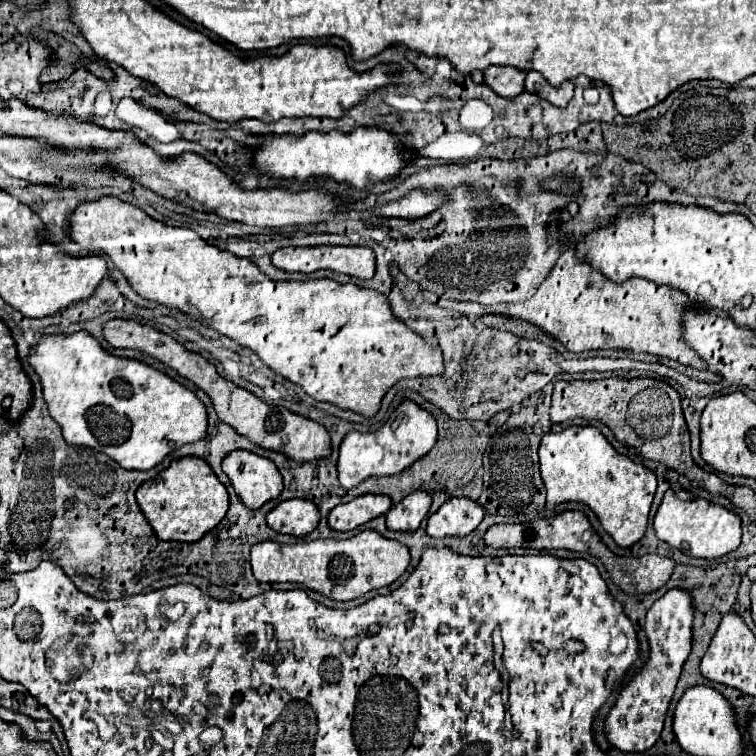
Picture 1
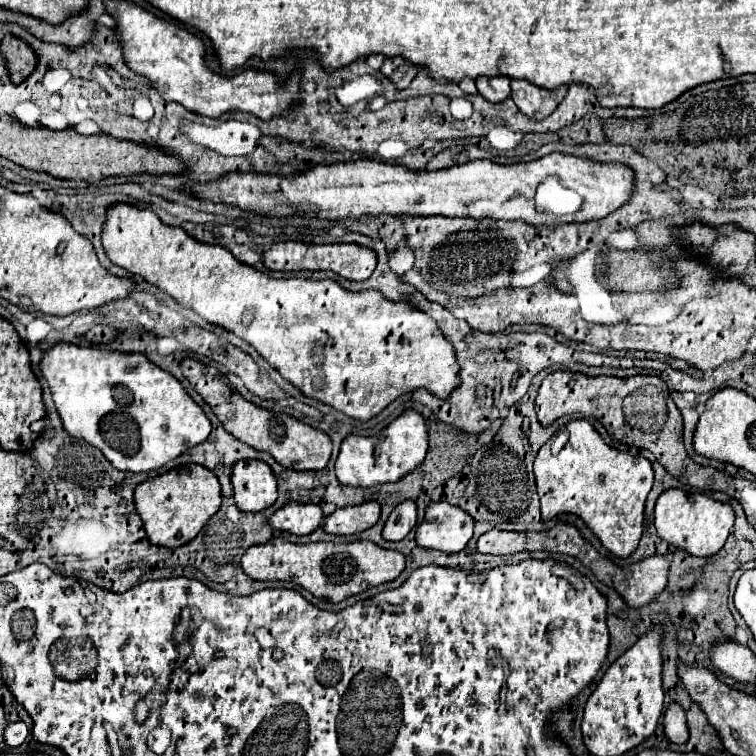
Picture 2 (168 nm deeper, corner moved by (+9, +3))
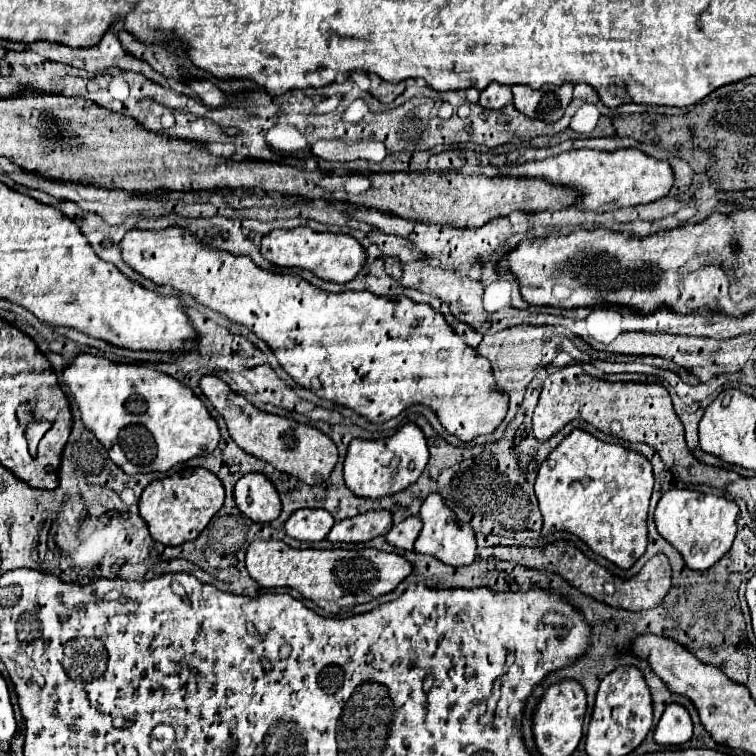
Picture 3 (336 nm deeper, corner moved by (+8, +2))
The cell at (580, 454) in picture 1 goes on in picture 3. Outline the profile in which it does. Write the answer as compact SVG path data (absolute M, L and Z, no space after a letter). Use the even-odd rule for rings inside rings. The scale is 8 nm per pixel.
M575 428L555 452L541 464L535 480L535 496L543 514L543 536L565 530L581 538L595 554L611 560L623 570L629 570L647 548L647 508L653 490L651 464L645 456L627 450L619 444L607 444Z

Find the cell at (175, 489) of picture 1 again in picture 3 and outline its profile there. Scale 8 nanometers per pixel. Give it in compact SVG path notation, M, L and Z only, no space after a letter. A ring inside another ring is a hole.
M203 468L199 472L193 472L191 476L173 474L169 478L151 482L151 486L147 486L141 494L139 512L147 522L151 536L157 542L163 542L167 546L177 546L177 544L195 540L203 532L209 520L223 506L223 498L225 498L225 492L223 492L221 480L213 472Z

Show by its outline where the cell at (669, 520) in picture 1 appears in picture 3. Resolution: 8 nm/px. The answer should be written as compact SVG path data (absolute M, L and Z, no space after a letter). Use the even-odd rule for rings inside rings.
M673 488L665 492L655 508L655 524L657 532L679 550L685 564L691 570L705 572L715 566L725 552L729 552L737 524L735 518L739 514L739 506L733 500L715 494L701 494L695 490L679 490Z

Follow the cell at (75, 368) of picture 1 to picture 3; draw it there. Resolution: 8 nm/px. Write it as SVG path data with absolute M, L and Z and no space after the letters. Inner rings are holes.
M79 354L69 368L63 370L63 380L69 386L73 398L79 404L85 426L97 436L97 440L109 450L111 460L125 474L139 472L167 472L179 462L187 462L195 456L211 454L219 440L219 426L207 412L205 404L193 394L193 390L169 374L137 366L137 364L115 364L103 356Z

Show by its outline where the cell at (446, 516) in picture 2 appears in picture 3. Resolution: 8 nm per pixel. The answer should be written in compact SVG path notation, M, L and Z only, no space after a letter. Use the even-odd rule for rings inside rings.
M431 494L421 506L421 520L423 520L423 530L415 542L415 552L419 554L429 554L435 556L437 560L449 564L449 566L469 566L475 560L475 532L469 524L457 522L453 512L443 504L441 496Z

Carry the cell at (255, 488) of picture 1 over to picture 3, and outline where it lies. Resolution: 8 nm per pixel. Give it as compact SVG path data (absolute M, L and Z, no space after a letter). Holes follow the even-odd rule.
M259 472L245 474L235 484L235 504L253 522L271 522L281 514L275 486Z

